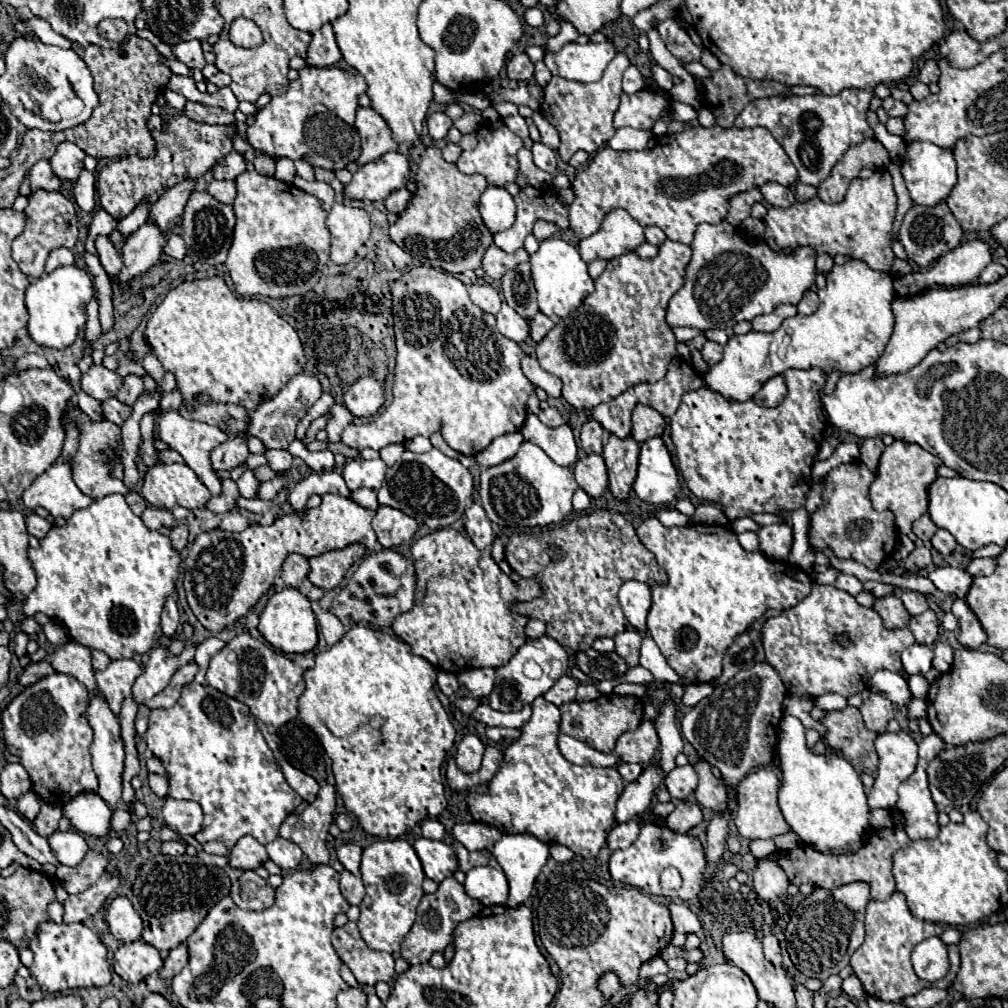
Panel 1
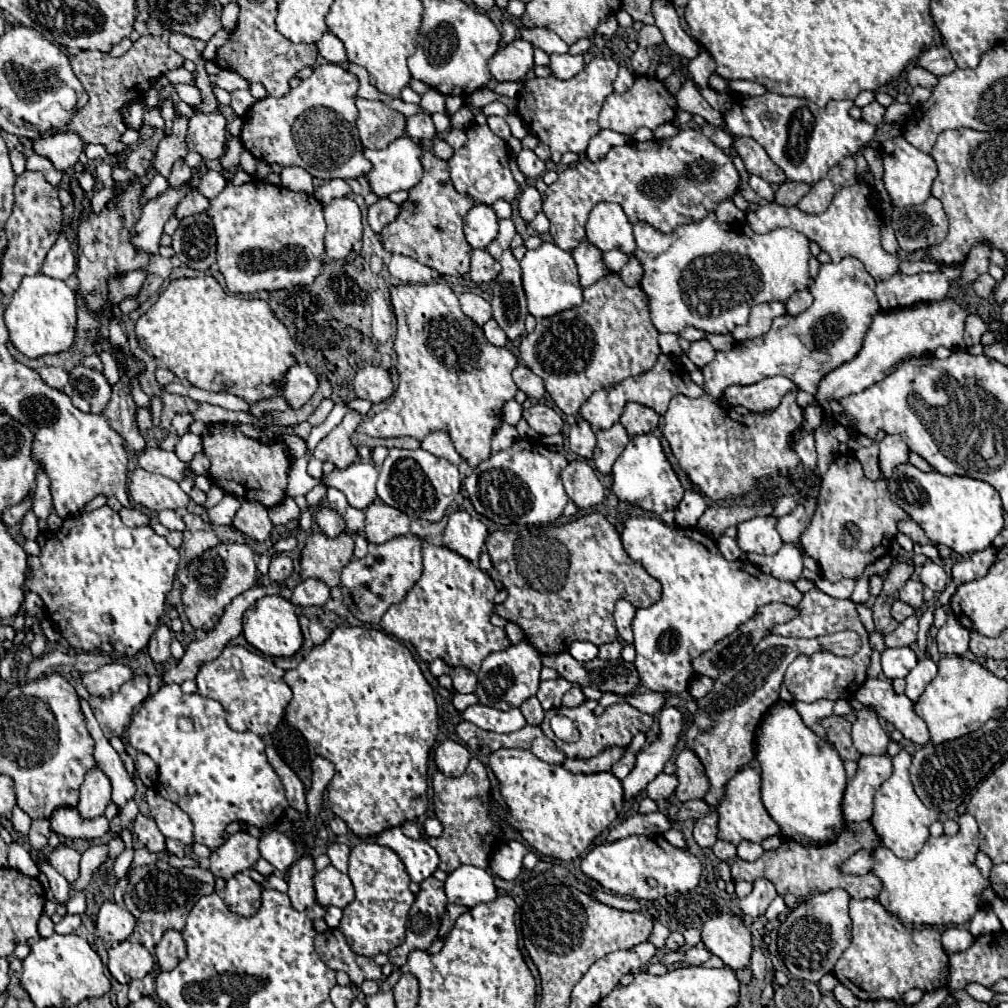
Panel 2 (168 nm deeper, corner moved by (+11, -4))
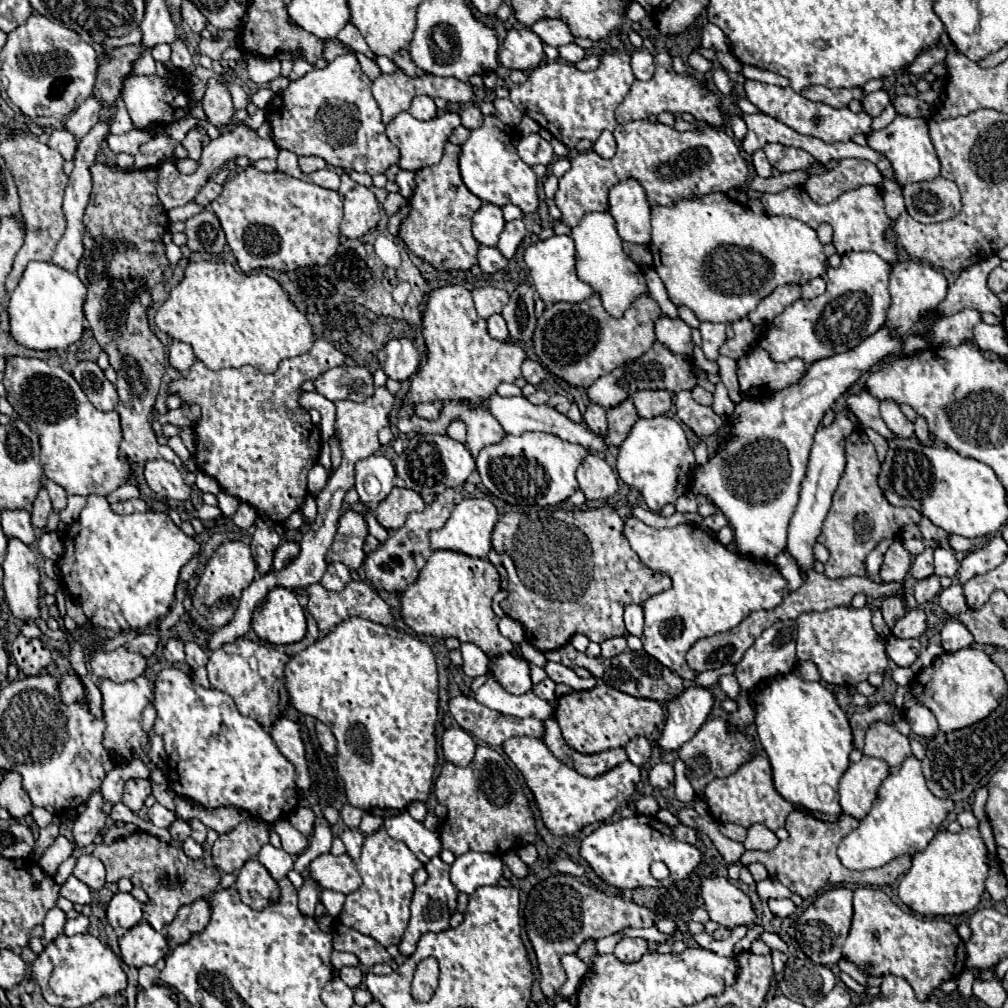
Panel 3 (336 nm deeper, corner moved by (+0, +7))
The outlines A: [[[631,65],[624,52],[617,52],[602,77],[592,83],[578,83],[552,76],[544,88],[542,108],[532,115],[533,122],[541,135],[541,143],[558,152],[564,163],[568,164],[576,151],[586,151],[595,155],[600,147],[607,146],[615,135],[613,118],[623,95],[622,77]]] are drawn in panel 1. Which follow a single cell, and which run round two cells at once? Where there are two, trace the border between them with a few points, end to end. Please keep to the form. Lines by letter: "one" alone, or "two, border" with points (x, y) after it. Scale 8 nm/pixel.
A: two, border (539, 110), (557, 131), (560, 141), (558, 151)

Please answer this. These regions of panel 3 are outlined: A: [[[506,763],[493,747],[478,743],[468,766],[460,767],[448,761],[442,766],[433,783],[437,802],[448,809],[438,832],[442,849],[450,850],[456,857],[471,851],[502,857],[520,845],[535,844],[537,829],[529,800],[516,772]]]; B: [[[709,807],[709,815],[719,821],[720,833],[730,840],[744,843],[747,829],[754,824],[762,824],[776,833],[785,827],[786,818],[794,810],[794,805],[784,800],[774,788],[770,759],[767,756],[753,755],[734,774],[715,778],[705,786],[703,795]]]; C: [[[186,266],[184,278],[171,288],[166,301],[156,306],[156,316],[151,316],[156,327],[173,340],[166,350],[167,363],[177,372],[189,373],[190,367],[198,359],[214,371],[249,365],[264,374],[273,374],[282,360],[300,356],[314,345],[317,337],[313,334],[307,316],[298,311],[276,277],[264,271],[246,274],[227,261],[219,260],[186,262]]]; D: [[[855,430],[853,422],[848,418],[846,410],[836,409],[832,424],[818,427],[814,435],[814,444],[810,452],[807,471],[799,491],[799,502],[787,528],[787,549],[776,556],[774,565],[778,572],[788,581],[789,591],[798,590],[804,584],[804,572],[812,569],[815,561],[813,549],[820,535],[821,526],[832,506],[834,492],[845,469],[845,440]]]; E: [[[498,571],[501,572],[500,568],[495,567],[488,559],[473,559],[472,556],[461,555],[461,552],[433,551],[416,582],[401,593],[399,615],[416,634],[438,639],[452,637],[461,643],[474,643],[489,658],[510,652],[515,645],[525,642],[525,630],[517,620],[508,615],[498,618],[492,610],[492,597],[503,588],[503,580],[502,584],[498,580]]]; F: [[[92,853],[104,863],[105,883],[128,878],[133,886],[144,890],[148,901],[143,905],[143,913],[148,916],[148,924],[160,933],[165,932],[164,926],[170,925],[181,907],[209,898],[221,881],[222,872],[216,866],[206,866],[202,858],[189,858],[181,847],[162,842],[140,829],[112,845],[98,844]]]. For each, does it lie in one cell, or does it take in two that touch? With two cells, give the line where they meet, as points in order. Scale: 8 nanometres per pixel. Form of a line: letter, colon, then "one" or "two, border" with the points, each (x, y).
A: one
B: two, border (719, 823), (738, 823), (746, 829)
C: two, border (173, 341), (187, 343), (197, 358)
D: two, border (787, 548), (787, 551), (804, 571)
E: two, border (500, 618), (497, 622), (499, 631), (515, 644)
F: one

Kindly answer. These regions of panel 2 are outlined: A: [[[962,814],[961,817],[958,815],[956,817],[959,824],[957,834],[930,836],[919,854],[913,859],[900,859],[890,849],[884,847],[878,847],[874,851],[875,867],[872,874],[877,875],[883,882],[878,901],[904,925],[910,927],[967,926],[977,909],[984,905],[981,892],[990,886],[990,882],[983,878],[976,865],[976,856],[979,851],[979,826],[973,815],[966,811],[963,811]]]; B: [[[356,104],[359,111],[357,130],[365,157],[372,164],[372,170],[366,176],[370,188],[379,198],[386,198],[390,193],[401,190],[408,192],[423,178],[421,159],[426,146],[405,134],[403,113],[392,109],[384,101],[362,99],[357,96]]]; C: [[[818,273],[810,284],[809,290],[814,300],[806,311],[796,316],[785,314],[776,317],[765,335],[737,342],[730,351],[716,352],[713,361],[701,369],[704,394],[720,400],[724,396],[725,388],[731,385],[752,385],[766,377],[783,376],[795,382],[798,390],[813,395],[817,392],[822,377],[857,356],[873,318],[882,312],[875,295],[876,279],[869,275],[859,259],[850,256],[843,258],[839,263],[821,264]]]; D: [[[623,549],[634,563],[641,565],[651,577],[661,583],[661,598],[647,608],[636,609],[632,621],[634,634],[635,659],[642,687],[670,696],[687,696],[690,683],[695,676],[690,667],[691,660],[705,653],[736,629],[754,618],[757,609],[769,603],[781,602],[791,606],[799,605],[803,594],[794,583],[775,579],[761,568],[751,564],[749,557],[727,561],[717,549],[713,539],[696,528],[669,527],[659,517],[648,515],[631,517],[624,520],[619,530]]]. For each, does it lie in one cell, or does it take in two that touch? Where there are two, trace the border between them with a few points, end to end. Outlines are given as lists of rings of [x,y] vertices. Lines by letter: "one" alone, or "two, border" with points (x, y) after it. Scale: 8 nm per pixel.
A: one
B: two, border (404, 133), (382, 147), (364, 149)
C: one
D: one

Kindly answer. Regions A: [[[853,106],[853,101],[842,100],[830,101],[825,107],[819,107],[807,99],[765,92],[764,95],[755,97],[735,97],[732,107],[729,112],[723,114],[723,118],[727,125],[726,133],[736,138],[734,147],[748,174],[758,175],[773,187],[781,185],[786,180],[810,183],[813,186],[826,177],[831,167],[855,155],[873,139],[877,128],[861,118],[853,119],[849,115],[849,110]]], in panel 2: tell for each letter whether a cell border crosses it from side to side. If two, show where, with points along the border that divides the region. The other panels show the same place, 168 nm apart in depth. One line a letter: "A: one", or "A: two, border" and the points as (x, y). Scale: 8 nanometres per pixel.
A: two, border (736, 138), (751, 137), (784, 173), (786, 179)

